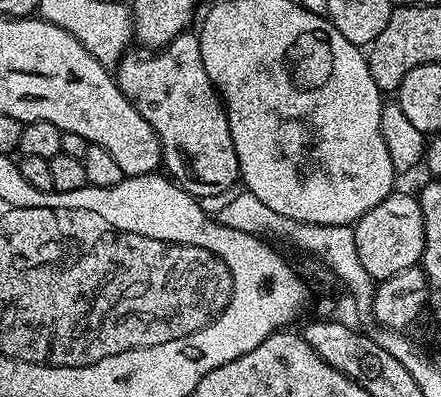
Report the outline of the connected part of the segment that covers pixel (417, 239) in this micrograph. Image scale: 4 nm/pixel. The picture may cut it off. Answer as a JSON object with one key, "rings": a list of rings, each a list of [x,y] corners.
{"rings":[[[392,192],[377,204],[377,208],[369,208],[365,216],[354,223],[357,253],[361,258],[361,266],[369,272],[374,280],[382,280],[394,276],[397,272],[410,266],[418,266],[423,261],[425,248],[425,220],[421,212],[418,197],[412,194]]]}

